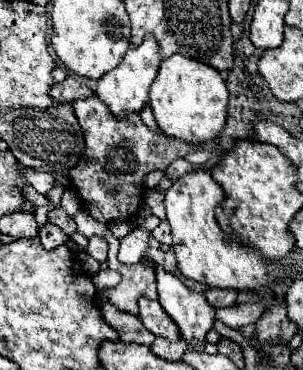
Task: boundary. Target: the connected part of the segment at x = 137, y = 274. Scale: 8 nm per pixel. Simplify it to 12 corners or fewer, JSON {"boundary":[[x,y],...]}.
{"boundary":[[117,262],[109,268],[121,272],[115,288],[101,290],[109,302],[139,316],[137,300],[157,300],[155,270],[143,264]]}

